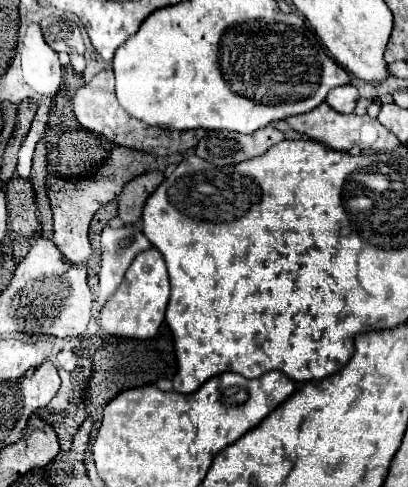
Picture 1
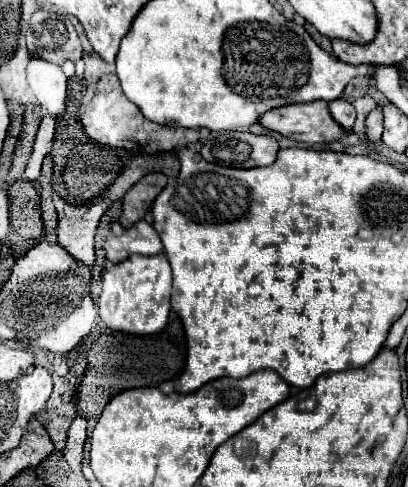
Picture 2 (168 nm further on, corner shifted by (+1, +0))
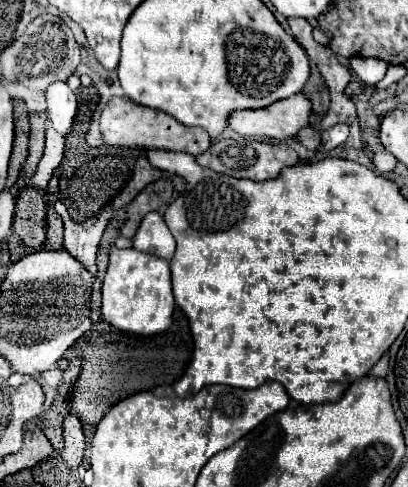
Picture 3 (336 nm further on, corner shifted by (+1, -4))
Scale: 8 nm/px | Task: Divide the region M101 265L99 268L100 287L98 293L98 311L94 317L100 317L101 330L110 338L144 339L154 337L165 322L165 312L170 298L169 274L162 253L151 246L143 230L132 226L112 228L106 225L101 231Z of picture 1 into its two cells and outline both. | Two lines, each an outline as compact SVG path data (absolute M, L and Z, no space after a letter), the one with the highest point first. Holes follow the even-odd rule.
M105 224L101 232L100 287L95 287L99 307L94 317L100 317L102 306L118 290L134 257L151 246L143 230L132 226L112 228Z
M156 247L138 253L128 267L118 290L102 306L101 330L110 338L144 339L154 337L165 322L165 312L170 298L169 274L162 253Z

